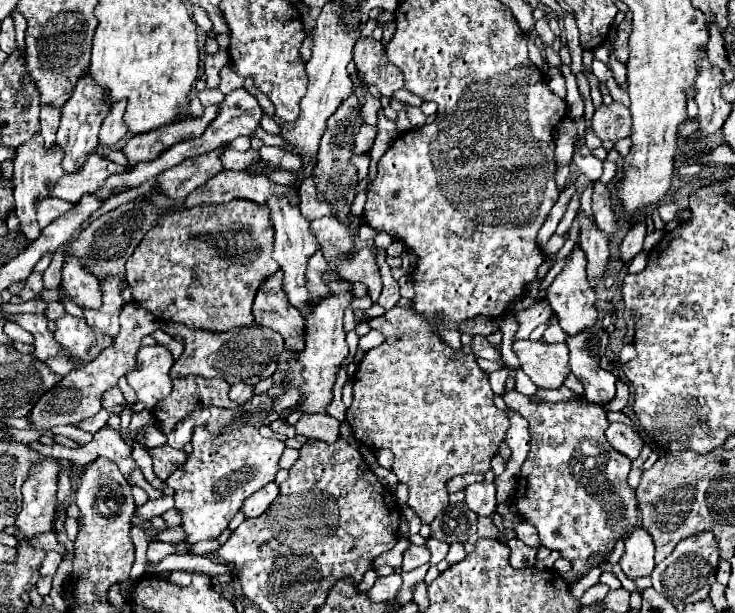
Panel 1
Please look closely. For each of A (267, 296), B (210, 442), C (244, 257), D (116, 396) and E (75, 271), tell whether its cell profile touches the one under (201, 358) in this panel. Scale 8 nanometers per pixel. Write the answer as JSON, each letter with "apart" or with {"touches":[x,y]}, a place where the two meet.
{"A":{"touches":[272,330]},"B":"apart","C":{"touches":[220,332]},"D":"apart","E":"apart"}

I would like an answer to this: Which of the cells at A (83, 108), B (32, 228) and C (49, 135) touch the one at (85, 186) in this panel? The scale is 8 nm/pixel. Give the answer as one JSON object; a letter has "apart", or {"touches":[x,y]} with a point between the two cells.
{"A":{"touches":[80,165]},"B":{"touches":[50,181]},"C":"apart"}

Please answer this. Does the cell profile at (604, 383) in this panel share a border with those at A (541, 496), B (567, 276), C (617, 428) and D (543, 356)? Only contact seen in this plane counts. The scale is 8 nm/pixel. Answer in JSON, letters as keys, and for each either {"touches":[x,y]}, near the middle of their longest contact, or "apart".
{"A":{"touches":[594,402]},"B":{"touches":[581,330]},"C":"apart","D":{"touches":[568,356]}}

